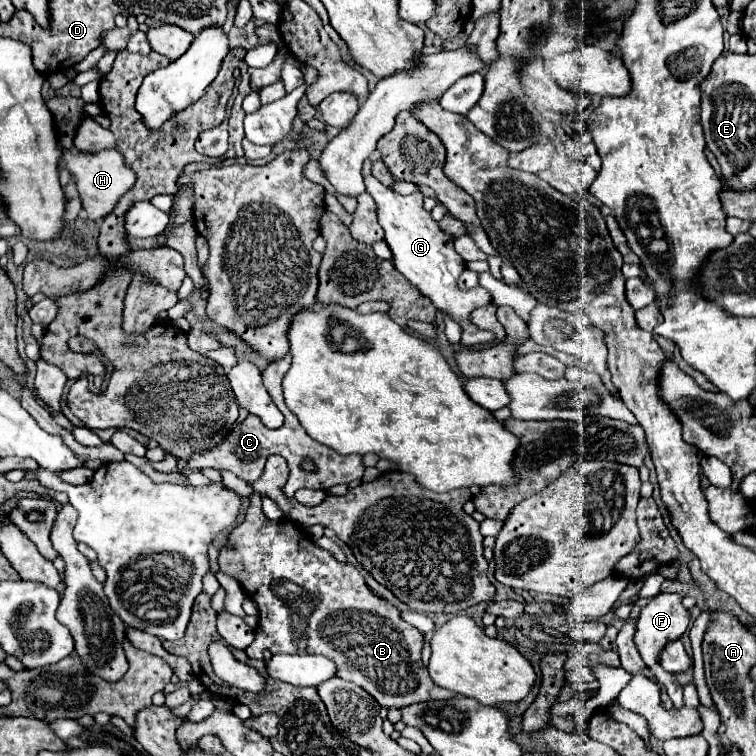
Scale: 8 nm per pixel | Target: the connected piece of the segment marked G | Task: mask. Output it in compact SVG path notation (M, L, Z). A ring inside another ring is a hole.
M365 176L365 190L375 202L375 212L379 226L385 230L385 242L393 252L393 264L395 268L413 284L419 288L421 294L425 294L437 310L443 310L451 314L451 318L463 328L461 342L465 344L483 344L495 340L493 332L479 330L469 322L469 312L477 306L485 306L491 302L491 296L485 288L476 286L471 290L461 290L457 286L457 278L461 270L465 268L463 258L455 252L451 236L443 234L435 220L431 220L429 212L423 208L423 194L415 192L409 196L397 194L389 188L385 188L381 182L377 182L373 176Z

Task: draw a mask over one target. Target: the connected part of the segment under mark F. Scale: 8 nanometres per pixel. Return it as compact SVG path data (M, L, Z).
M661 592L659 596L655 596L639 614L639 620L637 620L637 632L635 632L635 644L637 644L637 650L641 654L641 658L645 660L647 668L655 674L655 680L659 684L665 686L667 690L667 696L671 698L673 706L675 708L681 708L683 706L683 686L677 682L675 674L667 672L665 668L661 668L659 664L659 654L661 650L673 642L673 640L679 640L681 634L687 630L689 626L689 610L681 604L681 596L679 594L667 594L667 592Z

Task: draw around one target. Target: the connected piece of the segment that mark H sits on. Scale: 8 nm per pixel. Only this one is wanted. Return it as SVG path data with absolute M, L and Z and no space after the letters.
M63 150L59 158L59 166L73 172L83 208L89 220L99 220L107 216L115 202L133 186L135 172L125 166L123 156L117 150L99 150L99 152L77 152L77 150Z

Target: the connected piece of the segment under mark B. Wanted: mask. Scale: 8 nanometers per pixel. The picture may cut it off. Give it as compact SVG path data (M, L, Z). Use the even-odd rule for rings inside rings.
M253 492L253 494L249 496L249 500L251 500L251 506L247 508L245 522L241 522L241 524L237 524L237 526L233 528L233 532L229 534L229 546L223 548L223 550L219 552L219 568L221 568L221 572L227 574L227 576L231 576L231 578L235 578L235 580L243 586L243 590L247 592L247 596L251 596L251 598L259 604L259 624L257 624L257 628L255 628L255 640L253 640L251 646L245 650L249 658L261 658L261 654L263 654L265 650L271 652L271 654L283 652L283 654L321 654L321 656L327 656L327 658L331 658L331 660L337 664L339 678L349 680L349 682L361 686L361 688L367 690L381 706L387 706L387 708L403 708L403 706L411 706L411 704L419 704L419 702L429 702L429 700L449 700L449 698L455 696L455 692L443 690L443 688L439 688L437 684L433 684L433 680L429 678L427 670L423 668L423 664L421 664L423 634L421 634L415 626L407 624L407 622L401 618L399 610L397 610L391 602L387 602L387 600L383 600L383 598L371 594L369 586L365 584L363 576L359 574L359 570L357 570L353 564L349 564L349 562L339 562L339 560L333 556L333 552L329 552L329 550L317 546L317 544L305 534L305 528L299 526L299 524L295 524L293 520L269 520L267 516L263 516L263 510L261 510L261 494L259 494L259 492Z

